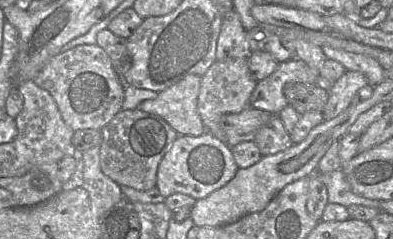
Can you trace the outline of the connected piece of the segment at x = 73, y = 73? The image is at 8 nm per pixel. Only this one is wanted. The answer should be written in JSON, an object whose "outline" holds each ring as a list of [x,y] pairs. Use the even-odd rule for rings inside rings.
{"outline":[[[98,44],[78,45],[52,57],[33,82],[54,98],[64,122],[73,130],[101,130],[122,109],[125,84]]]}

